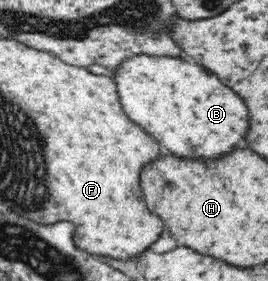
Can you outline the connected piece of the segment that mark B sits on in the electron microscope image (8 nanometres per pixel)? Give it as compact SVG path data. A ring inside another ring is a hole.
M138 55L124 61L113 79L118 86L118 95L124 112L130 119L134 119L134 123L144 127L172 155L194 160L214 160L216 157L227 156L235 149L249 147L247 133L251 127L250 110L246 102L202 65L178 57Z

